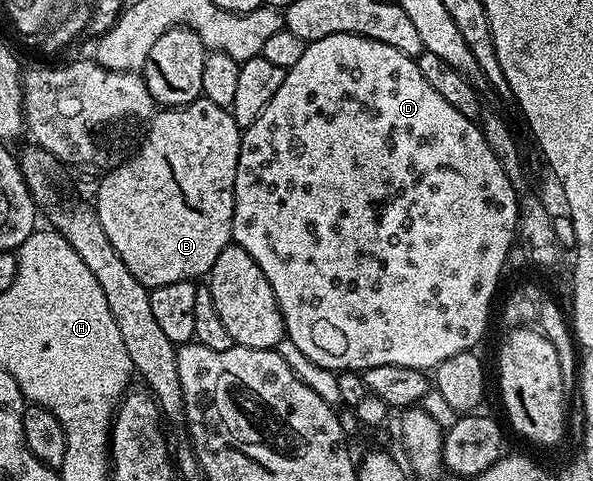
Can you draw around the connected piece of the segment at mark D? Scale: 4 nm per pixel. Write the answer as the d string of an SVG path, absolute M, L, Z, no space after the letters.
M329 34L329 38L321 38L321 39L320 39L320 40L312 40L312 41L310 41L310 43L308 43L308 45L307 45L307 49L306 49L306 50L305 50L305 54L301 54L301 59L300 59L300 60L299 60L299 61L297 61L297 63L296 63L296 64L295 64L295 65L294 65L294 66L293 66L293 67L292 67L292 68L289 68L289 69L286 69L286 71L284 71L284 73L283 73L283 81L282 81L282 82L281 82L281 86L280 86L280 87L279 87L279 88L278 88L278 89L277 89L277 94L273 94L273 98L272 98L272 99L271 99L271 101L270 101L270 102L269 102L269 106L265 106L265 110L261 110L261 114L260 114L260 115L259 115L259 117L258 117L258 118L257 118L257 122L253 122L253 126L249 126L249 127L248 127L248 128L244 128L244 129L242 129L242 132L241 132L241 146L240 146L240 147L239 147L239 161L238 161L238 162L237 162L237 178L236 178L236 179L235 179L235 205L234 205L234 206L233 206L233 222L232 222L232 223L231 223L231 238L232 238L232 241L234 241L234 243L237 243L237 244L239 244L239 245L241 245L241 246L242 246L242 248L243 248L243 249L245 249L245 251L246 251L246 252L247 252L247 253L248 253L248 254L249 254L249 258L253 258L253 262L257 262L257 266L261 266L261 274L265 274L265 278L269 278L269 286L273 286L273 294L274 294L274 295L275 295L275 297L276 297L276 298L277 298L277 306L278 306L278 307L279 307L279 309L280 309L280 310L281 310L281 314L282 314L282 315L283 315L283 330L284 330L284 333L285 333L285 336L286 336L286 339L289 339L289 340L291 340L291 341L292 341L292 342L293 342L293 346L297 346L297 350L301 350L301 354L305 354L305 358L310 358L310 359L311 359L311 361L312 361L312 362L317 362L317 366L325 366L325 367L326 367L326 368L330 368L330 369L331 369L331 371L332 371L332 372L334 372L334 373L336 373L336 374L338 374L338 373L341 373L341 372L345 372L345 371L349 371L349 372L357 372L357 373L362 373L362 371L363 371L363 369L365 369L365 368L372 368L372 367L373 367L373 366L413 366L413 370L434 370L434 369L436 369L436 368L437 368L437 367L438 367L438 365L439 365L439 364L440 364L440 363L441 363L441 362L445 362L445 360L446 360L446 359L447 359L447 358L451 358L451 357L453 357L453 356L454 356L454 355L455 355L455 354L461 354L461 352L462 352L462 351L467 351L467 352L469 352L469 351L472 351L472 349L474 349L474 348L475 348L475 347L476 347L476 345L474 345L474 344L475 344L475 343L477 343L477 342L478 342L478 340L479 340L479 339L481 339L481 338L482 338L482 336L483 336L483 335L485 335L485 334L486 334L486 332L487 332L487 319L489 319L489 318L490 318L490 316L491 316L491 299L493 299L493 298L494 298L494 296L495 296L495 291L497 291L497 290L498 290L498 288L499 288L499 275L501 275L501 274L502 274L502 272L503 272L503 200L507 200L507 199L508 199L508 200L509 200L509 201L510 201L510 200L511 200L511 199L512 199L512 196L513 196L513 195L512 195L512 191L511 191L511 188L510 188L510 184L509 184L509 180L508 180L508 178L507 178L507 177L506 177L506 176L505 176L505 173L504 173L504 171L503 171L503 170L501 170L501 163L500 163L500 162L497 162L497 157L496 157L496 155L495 155L495 154L493 154L493 150L491 150L491 149L490 149L490 148L489 148L489 144L488 144L488 143L487 143L487 141L486 141L486 138L485 138L485 134L484 134L484 133L483 133L483 131L482 131L482 129L481 129L481 128L480 128L480 125L479 125L479 124L478 124L478 123L476 123L476 121L475 121L475 120L470 120L470 119L469 119L469 118L465 118L465 114L460 114L460 113L459 113L459 112L458 112L458 110L457 110L457 109L455 109L455 107L453 107L453 106L449 106L449 102L445 102L445 98L441 98L441 94L437 94L437 90L433 90L433 86L429 86L429 82L425 82L425 77L424 77L424 76L422 76L422 74L421 74L421 70L420 70L420 69L419 69L419 65L418 65L418 63L416 63L416 61L415 61L415 60L414 60L414 59L412 59L412 57L409 57L409 56L406 56L406 55L405 55L405 54L401 54L401 50L393 50L393 46L385 46L385 42L377 42L377 41L376 41L376 40L374 40L374 39L373 39L373 38L365 38L365 37L364 37L364 36L354 36L354 35L353 35L353 34Z

